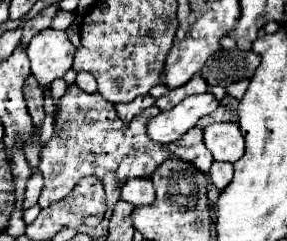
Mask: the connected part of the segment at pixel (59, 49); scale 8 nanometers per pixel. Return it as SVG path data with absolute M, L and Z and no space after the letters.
M47 27L31 39L27 55L31 59L31 73L37 77L39 85L49 87L53 79L63 77L73 65L75 47L69 41L67 31Z

